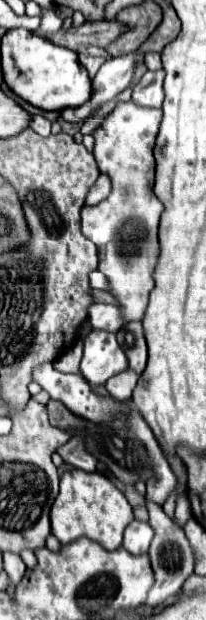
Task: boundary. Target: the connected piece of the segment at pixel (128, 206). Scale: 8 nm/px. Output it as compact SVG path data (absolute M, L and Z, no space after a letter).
M133 100L117 102L115 110L93 132L97 166L101 174L111 178L113 190L97 206L85 206L81 210L81 232L97 246L99 270L109 278L111 294L121 302L127 322L143 318L149 292L153 290L153 268L159 256L157 226L163 204L153 192L153 148L161 118L161 108L143 108Z

